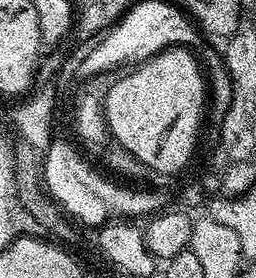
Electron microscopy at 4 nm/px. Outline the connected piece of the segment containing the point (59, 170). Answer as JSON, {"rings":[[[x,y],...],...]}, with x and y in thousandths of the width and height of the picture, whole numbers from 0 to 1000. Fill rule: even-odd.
{"rings":[[[227,496],[207,500],[191,529],[172,547],[164,576],[164,655],[184,691],[219,734],[293,795],[313,791],[320,809],[344,820],[383,820],[418,802],[430,759],[445,777],[477,784],[539,784],[523,777],[555,777],[578,784],[609,766],[637,759],[660,745],[672,712],[648,698],[637,698],[621,676],[551,676],[539,669],[512,669],[477,655],[453,662],[434,637],[398,633],[352,586],[359,586],[309,532],[277,532],[281,518],[266,504],[230,507]]]}

